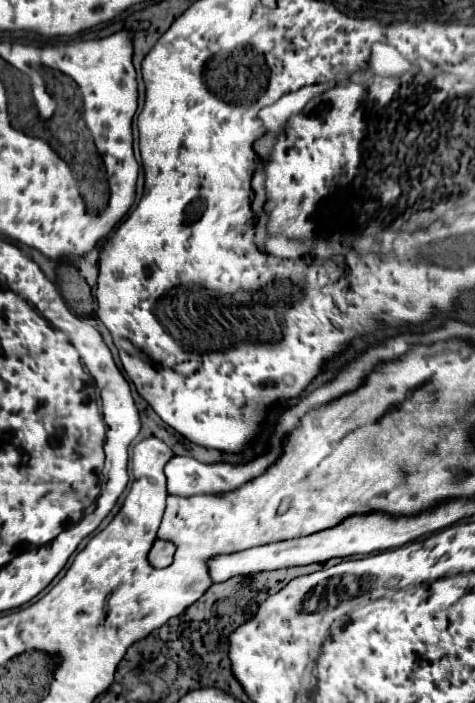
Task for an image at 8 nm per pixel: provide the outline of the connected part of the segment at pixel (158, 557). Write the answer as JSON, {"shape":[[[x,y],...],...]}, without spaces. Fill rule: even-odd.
{"shape":[[[157,539],[149,551],[149,563],[157,569],[167,567],[173,563],[173,553],[175,553],[175,545],[171,541]]]}

